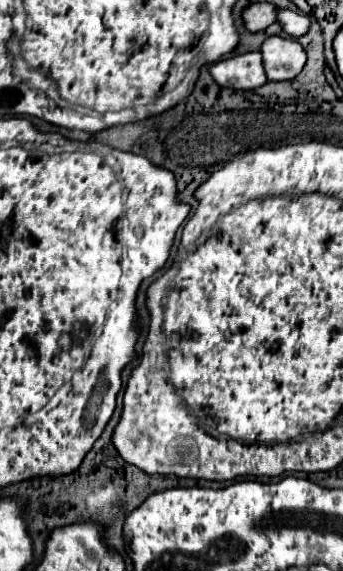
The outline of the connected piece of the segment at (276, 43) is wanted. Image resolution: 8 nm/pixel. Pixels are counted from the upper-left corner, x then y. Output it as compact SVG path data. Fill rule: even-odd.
M269 37L261 47L261 55L269 81L291 81L307 63L307 53L295 39Z

